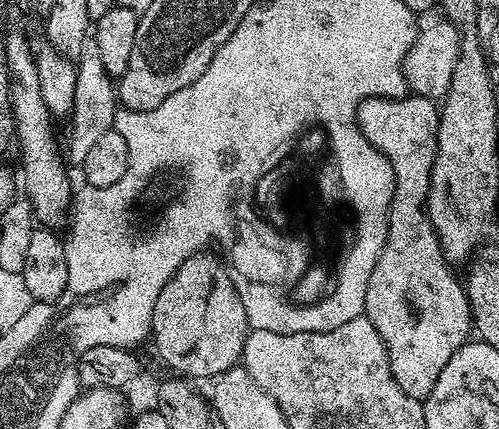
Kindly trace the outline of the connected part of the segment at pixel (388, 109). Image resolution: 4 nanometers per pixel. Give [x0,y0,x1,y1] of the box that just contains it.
[356,93,474,401]

